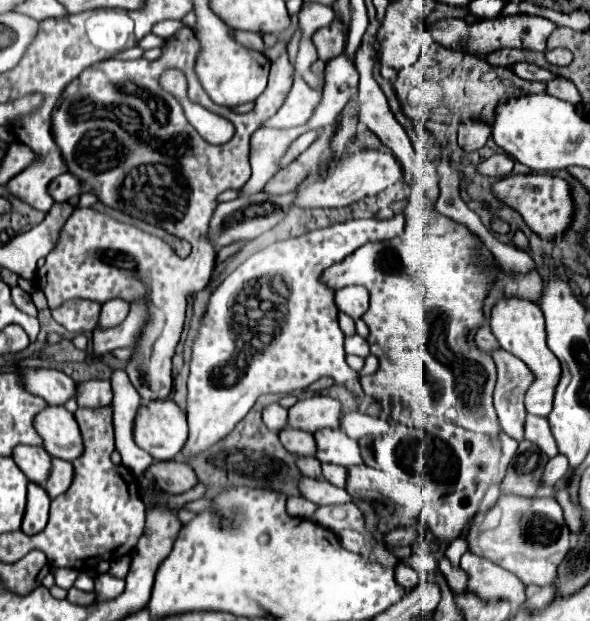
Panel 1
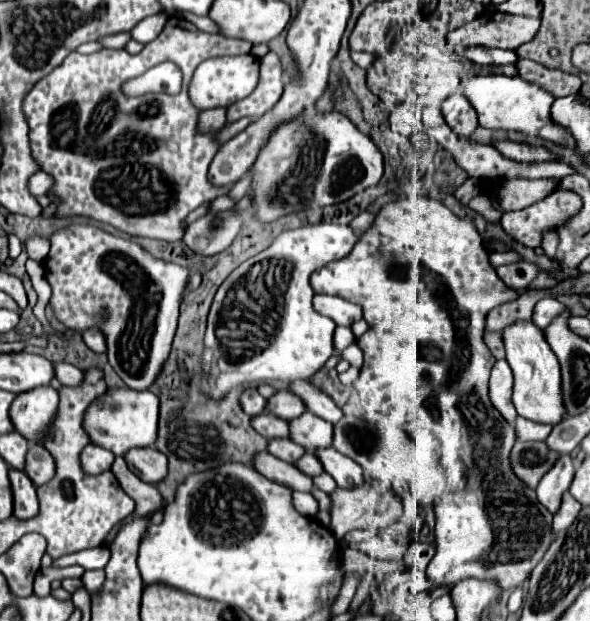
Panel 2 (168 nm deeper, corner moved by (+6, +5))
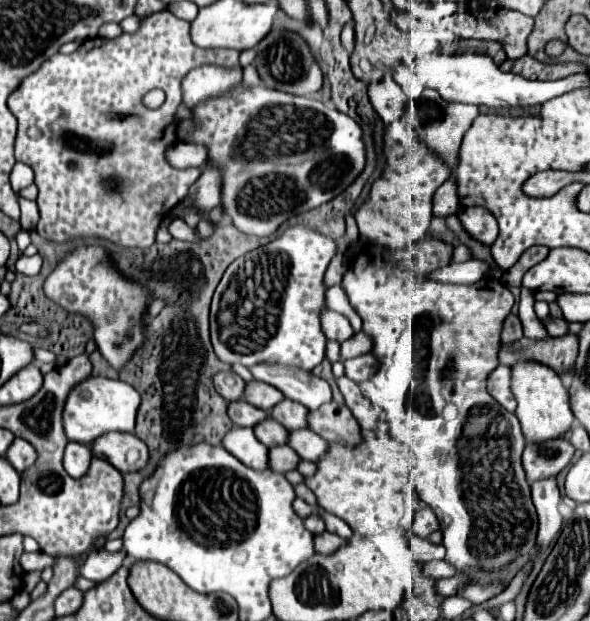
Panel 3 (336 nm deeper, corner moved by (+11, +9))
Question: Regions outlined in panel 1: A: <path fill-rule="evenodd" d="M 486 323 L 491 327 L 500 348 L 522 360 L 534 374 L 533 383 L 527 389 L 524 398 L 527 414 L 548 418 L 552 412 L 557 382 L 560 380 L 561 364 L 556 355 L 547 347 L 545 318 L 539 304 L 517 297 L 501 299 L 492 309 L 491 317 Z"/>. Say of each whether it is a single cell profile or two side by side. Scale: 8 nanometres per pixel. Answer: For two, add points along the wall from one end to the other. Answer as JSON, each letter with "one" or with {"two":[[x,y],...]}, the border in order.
{"A":"one"}

